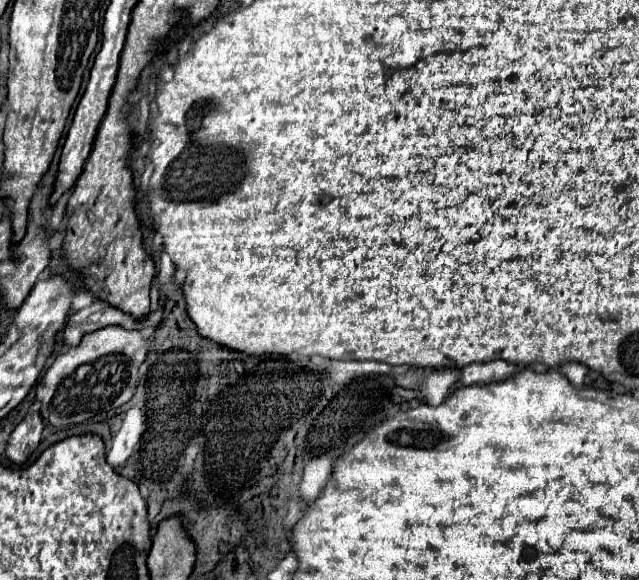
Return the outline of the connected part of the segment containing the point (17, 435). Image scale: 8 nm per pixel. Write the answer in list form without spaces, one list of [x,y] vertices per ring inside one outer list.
[[[29,413],[11,433],[7,447],[5,447],[5,455],[11,463],[21,465],[29,459],[29,455],[37,449],[39,441],[41,441],[41,433],[43,433],[43,419],[41,415]]]

